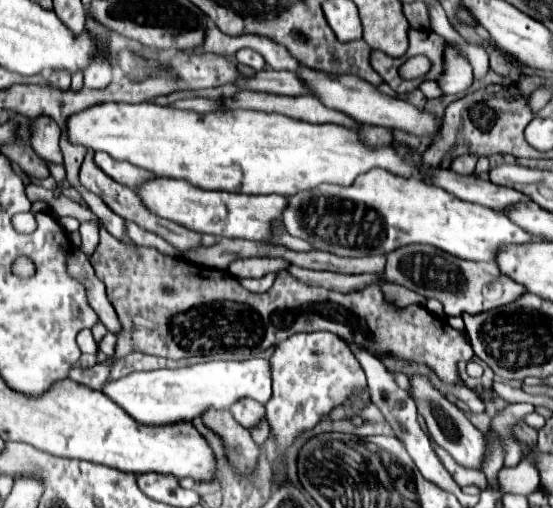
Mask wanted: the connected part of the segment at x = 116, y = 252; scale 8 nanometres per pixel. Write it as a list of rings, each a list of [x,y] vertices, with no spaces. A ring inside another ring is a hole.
[[[30,183],[25,193],[33,203],[44,201],[60,217],[70,215],[78,221],[94,221],[100,227],[98,251],[90,257],[96,277],[106,285],[106,295],[116,309],[122,325],[116,341],[116,351],[94,367],[72,367],[72,381],[90,389],[102,389],[108,381],[112,363],[126,357],[132,351],[184,359],[196,355],[236,353],[244,357],[258,355],[294,333],[330,331],[346,341],[354,341],[360,347],[372,351],[372,355],[398,355],[412,361],[428,363],[442,381],[458,381],[456,363],[471,360],[472,347],[466,341],[464,331],[452,329],[444,319],[428,313],[426,307],[410,305],[398,309],[384,299],[380,287],[366,287],[356,293],[336,293],[324,287],[314,287],[298,281],[286,269],[278,273],[274,285],[266,293],[250,293],[240,287],[238,279],[228,271],[200,267],[186,259],[164,255],[150,247],[138,247],[112,237],[100,219],[86,207],[64,195],[53,198],[52,191]],[[164,287],[172,291],[166,293]]]

